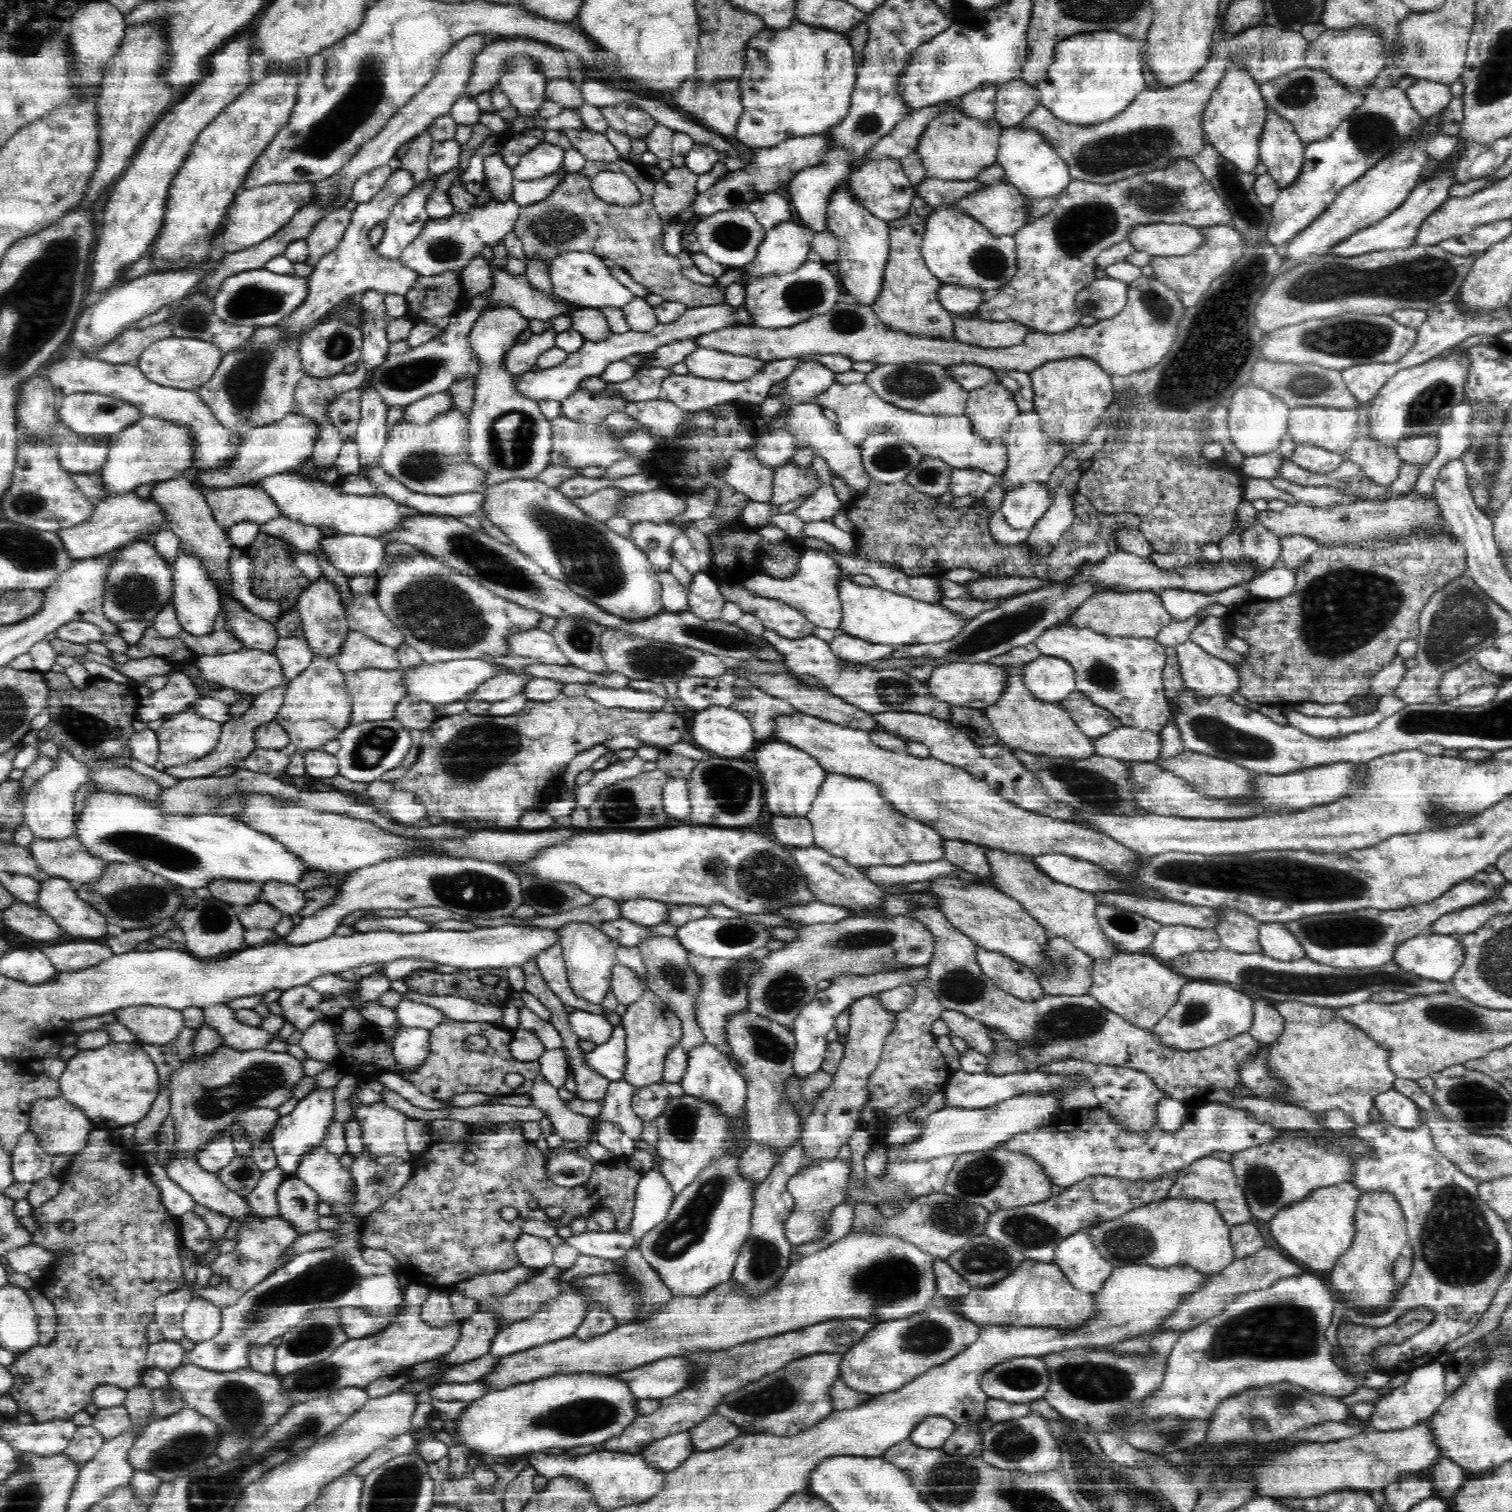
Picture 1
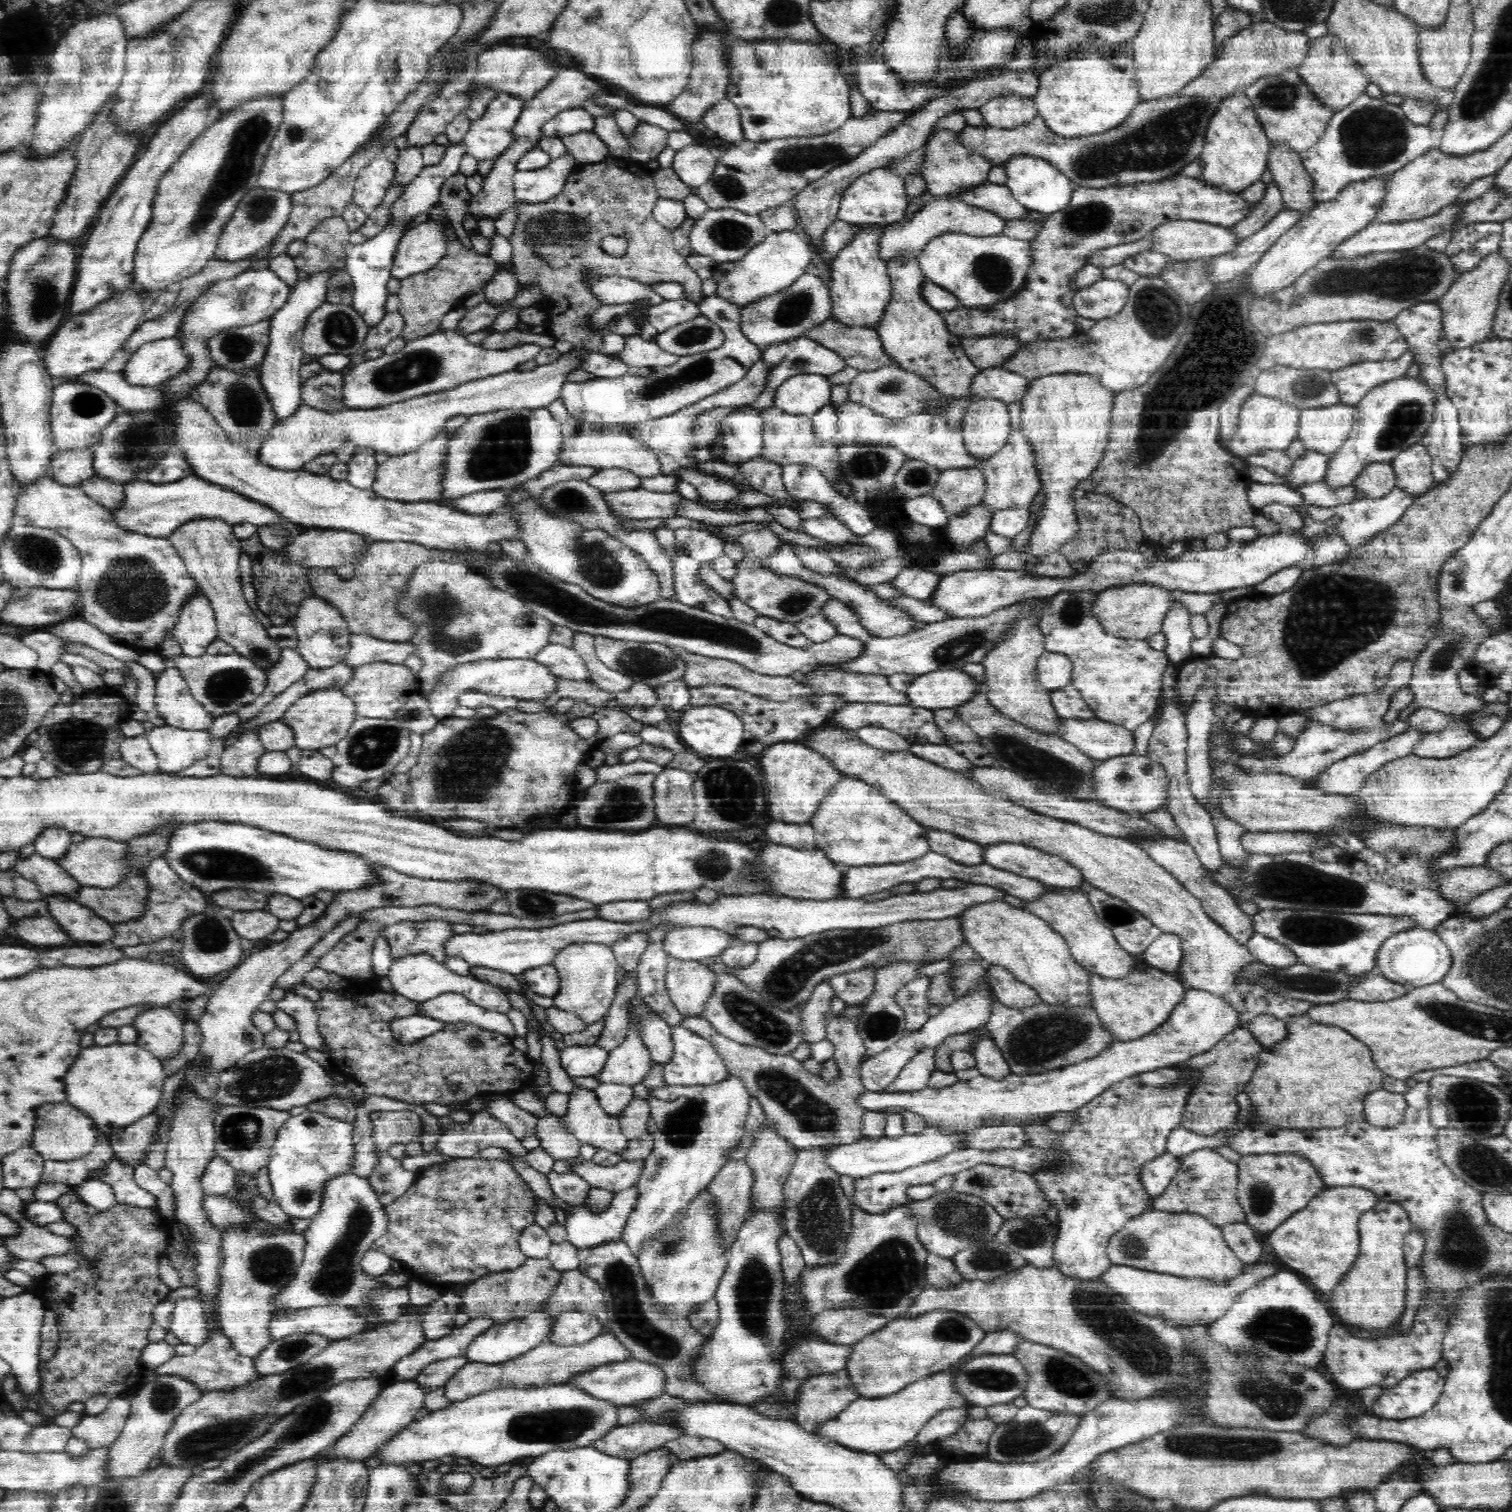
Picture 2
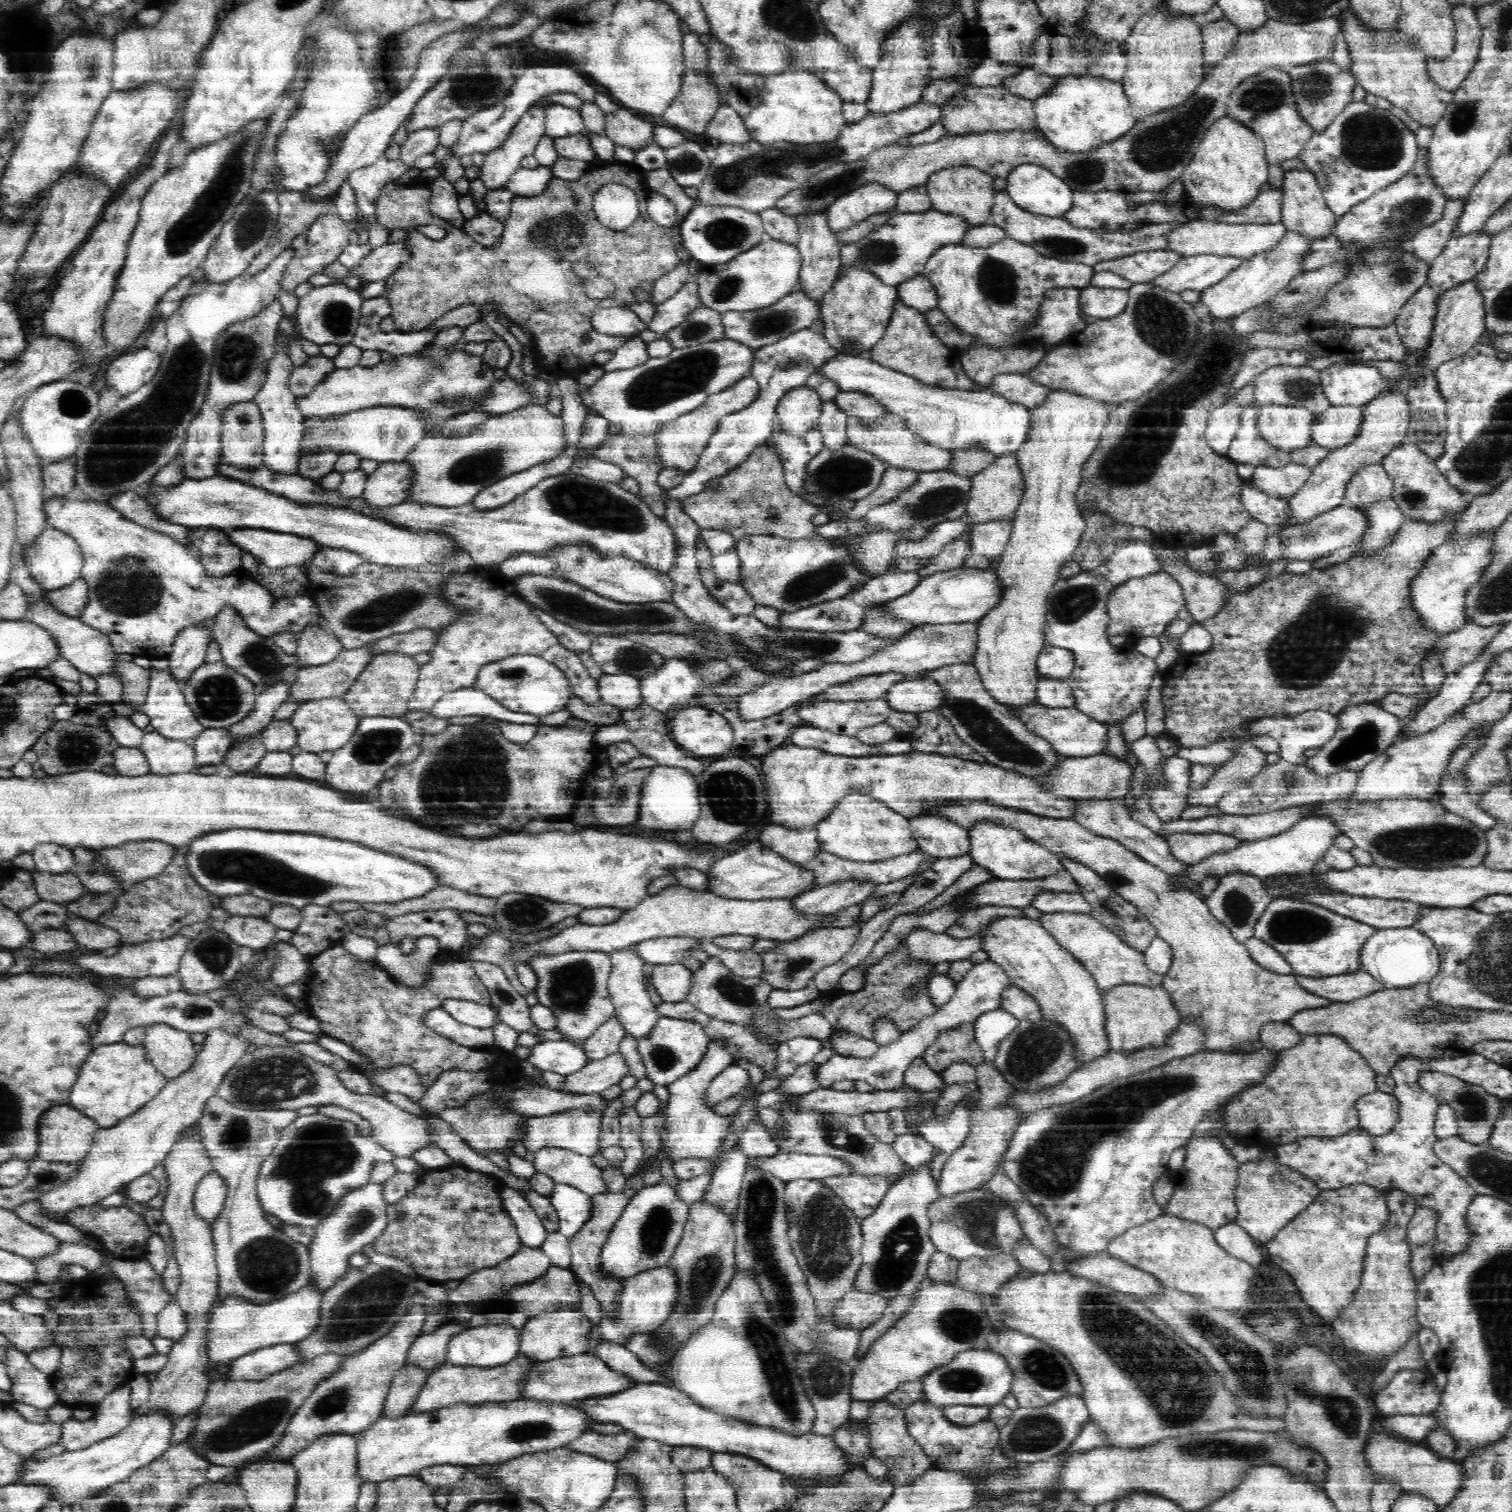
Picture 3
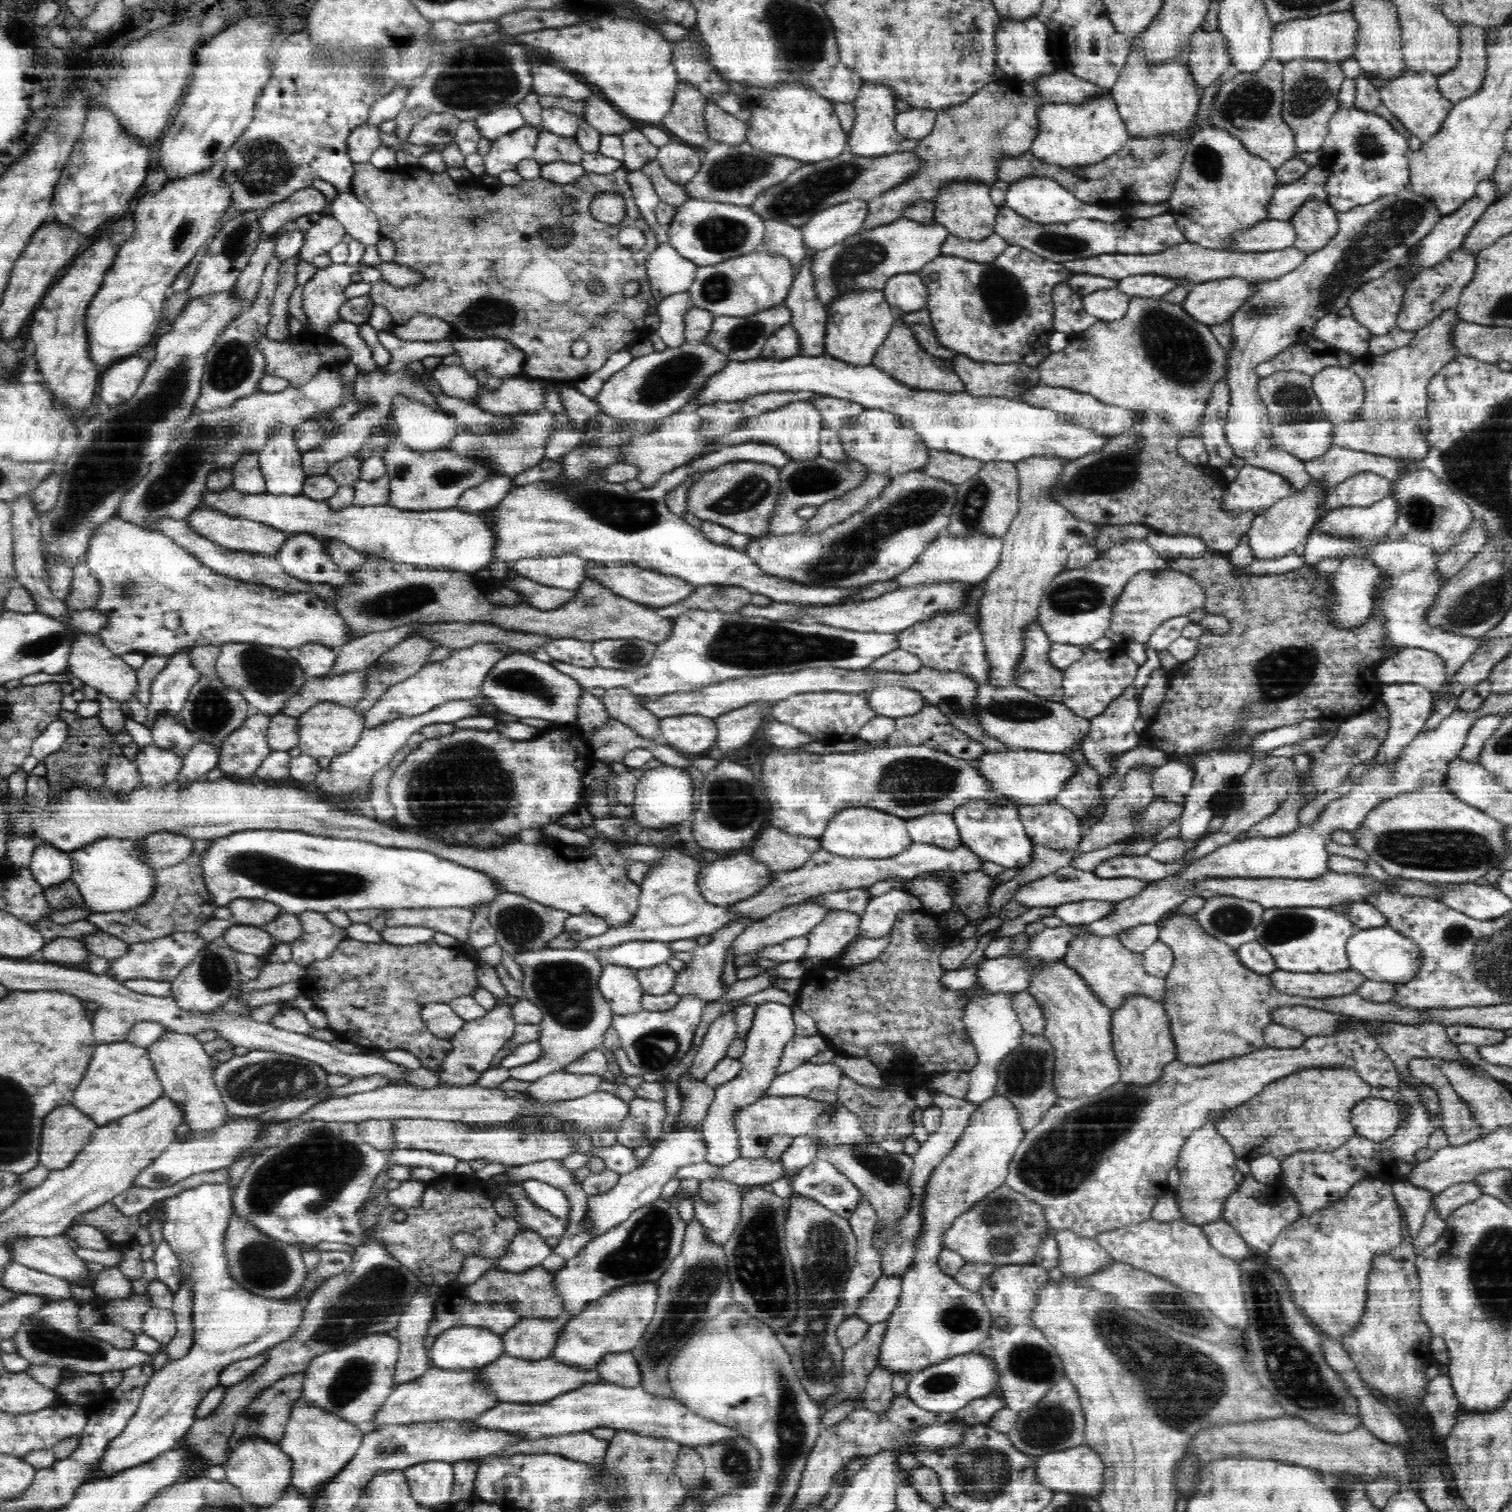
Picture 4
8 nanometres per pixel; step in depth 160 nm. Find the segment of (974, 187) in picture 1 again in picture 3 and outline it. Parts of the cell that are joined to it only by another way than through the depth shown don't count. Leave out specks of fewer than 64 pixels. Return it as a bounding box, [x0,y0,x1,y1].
[989,191,1182,266]

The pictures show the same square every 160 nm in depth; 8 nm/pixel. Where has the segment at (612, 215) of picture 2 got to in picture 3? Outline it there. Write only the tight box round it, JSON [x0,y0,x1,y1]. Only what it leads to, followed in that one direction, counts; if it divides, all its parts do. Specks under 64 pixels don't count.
[375,166,679,366]

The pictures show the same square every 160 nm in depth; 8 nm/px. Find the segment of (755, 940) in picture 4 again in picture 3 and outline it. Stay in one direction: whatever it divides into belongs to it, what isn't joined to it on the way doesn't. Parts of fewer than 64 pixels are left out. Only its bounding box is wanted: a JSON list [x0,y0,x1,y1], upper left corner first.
[791,879,878,914]

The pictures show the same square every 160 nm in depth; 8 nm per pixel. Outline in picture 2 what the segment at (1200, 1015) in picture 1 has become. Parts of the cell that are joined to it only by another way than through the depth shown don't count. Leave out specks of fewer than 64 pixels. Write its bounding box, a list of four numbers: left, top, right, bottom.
[857,989,1240,1132]

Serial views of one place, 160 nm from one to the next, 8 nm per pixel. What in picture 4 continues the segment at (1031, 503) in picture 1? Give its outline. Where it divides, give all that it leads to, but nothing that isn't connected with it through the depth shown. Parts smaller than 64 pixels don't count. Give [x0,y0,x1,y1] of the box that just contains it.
[888,534,1003,589]

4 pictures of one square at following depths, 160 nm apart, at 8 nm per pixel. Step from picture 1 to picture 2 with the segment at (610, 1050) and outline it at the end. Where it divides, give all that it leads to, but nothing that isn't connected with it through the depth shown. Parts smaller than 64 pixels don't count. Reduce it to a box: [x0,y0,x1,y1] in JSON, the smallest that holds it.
[559,1046,608,1077]

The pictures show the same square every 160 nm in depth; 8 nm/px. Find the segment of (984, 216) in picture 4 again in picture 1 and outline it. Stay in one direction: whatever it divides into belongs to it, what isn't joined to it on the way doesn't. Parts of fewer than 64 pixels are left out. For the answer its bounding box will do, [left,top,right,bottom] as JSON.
[917,101,1002,181]

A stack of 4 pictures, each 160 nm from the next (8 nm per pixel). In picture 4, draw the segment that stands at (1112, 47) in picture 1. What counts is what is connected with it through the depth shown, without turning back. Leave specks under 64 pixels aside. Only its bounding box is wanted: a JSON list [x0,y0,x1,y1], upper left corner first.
[1029,91,1130,166]

